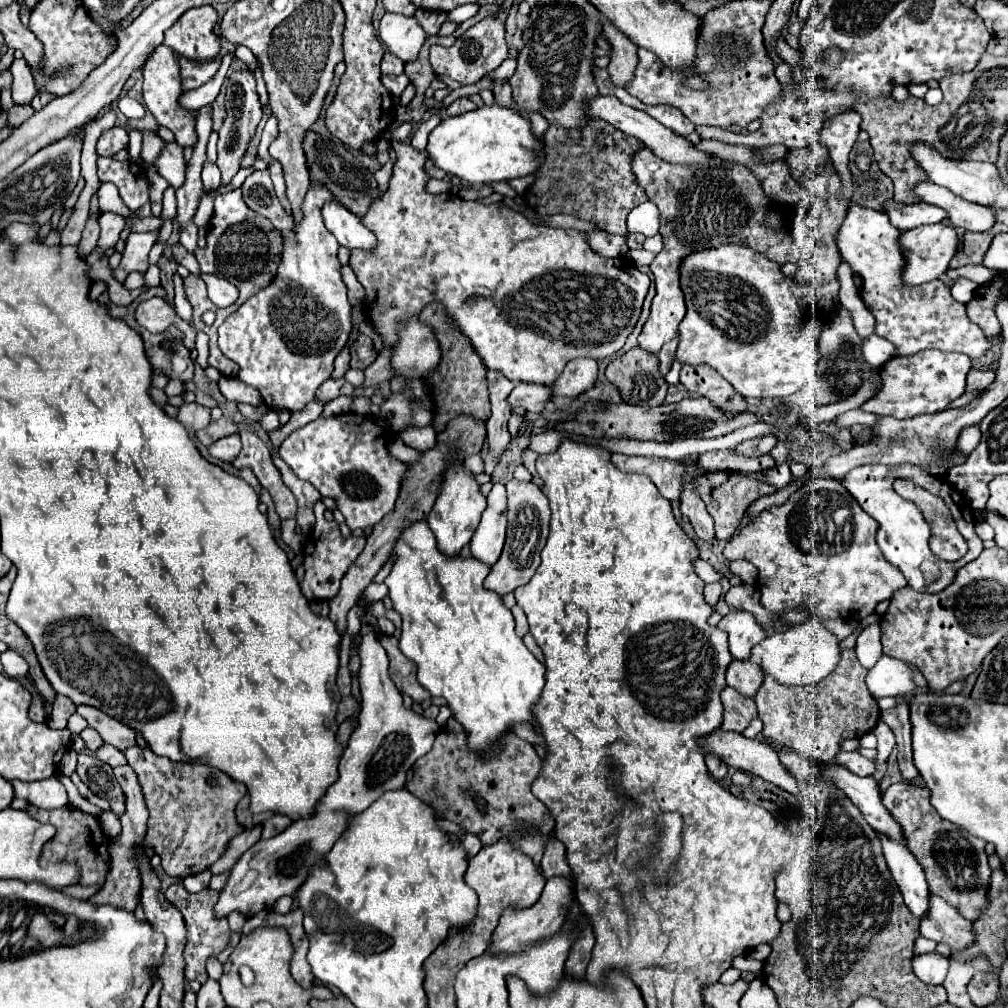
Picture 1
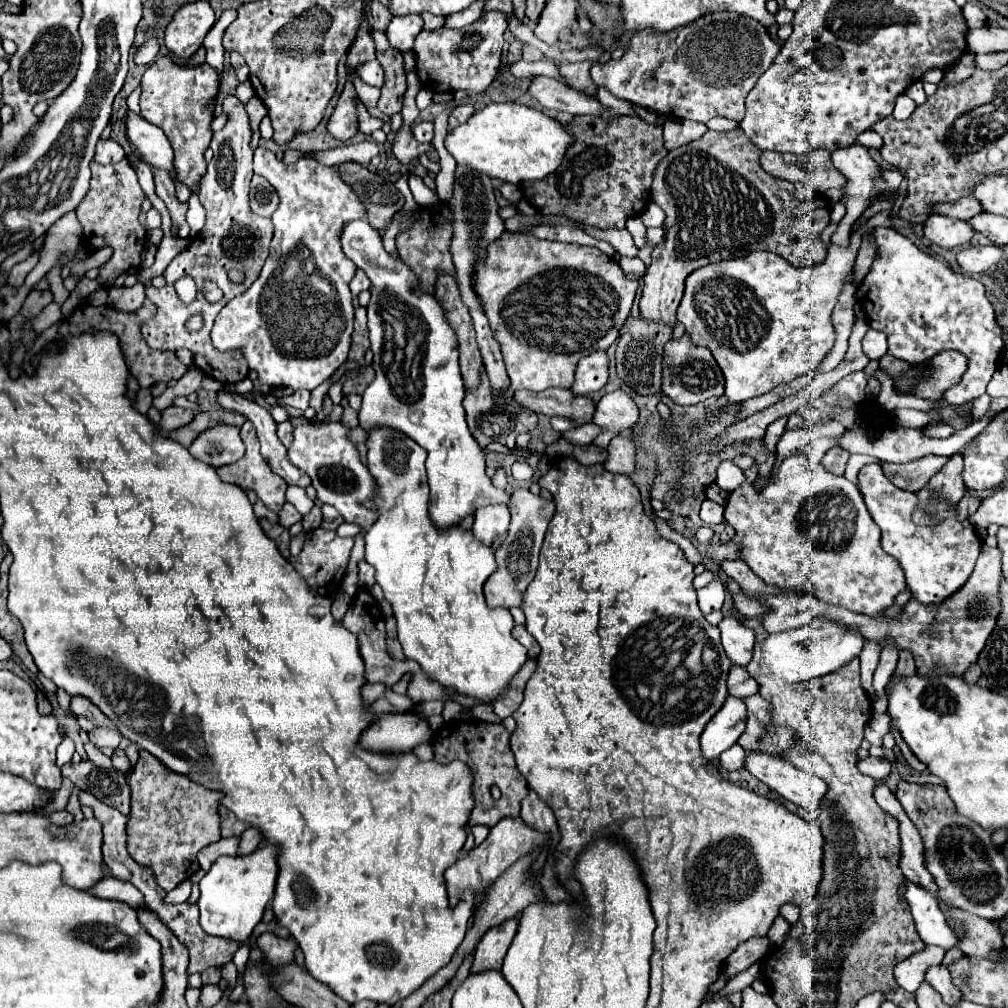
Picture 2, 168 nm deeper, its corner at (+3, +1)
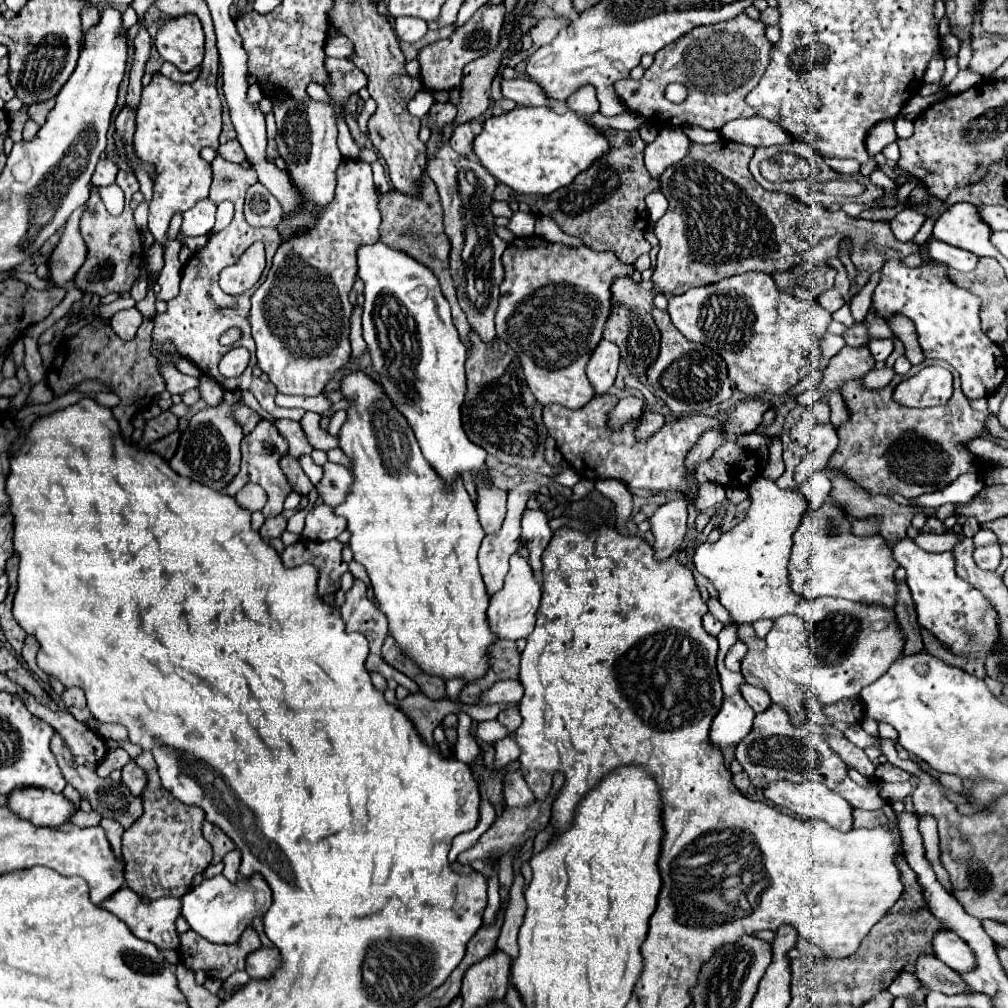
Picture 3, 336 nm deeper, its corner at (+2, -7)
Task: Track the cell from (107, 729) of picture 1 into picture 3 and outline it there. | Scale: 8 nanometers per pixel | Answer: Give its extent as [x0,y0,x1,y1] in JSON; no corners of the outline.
[62,687,86,707]

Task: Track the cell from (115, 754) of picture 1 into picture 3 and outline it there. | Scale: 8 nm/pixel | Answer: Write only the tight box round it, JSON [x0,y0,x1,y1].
[122,761,146,795]

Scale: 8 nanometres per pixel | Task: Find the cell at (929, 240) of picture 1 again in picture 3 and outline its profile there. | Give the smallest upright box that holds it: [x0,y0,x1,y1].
[932,203,1000,257]

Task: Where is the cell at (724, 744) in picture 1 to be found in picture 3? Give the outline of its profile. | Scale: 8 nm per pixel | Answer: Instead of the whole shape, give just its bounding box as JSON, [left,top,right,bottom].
[764,781,854,831]

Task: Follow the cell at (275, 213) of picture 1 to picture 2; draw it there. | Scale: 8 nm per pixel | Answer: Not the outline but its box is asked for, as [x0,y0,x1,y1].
[249,175,279,217]

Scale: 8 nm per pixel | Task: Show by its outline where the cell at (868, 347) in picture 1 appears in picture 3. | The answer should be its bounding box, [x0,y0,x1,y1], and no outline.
[868,339,894,363]

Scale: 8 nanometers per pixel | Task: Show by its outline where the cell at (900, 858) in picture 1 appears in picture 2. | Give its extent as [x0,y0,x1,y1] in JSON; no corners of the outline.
[905,881,957,951]

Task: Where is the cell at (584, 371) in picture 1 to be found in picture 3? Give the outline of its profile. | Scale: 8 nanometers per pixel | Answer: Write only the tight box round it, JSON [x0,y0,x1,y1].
[586,339,620,395]

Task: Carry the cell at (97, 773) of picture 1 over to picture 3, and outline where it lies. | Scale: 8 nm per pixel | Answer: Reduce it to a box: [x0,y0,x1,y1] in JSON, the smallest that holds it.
[50,733,142,829]

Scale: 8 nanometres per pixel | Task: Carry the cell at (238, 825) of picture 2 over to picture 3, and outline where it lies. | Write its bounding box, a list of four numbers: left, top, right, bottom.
[204,821,234,865]

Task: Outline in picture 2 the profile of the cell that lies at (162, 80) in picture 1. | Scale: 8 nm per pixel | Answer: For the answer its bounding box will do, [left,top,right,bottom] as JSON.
[141,55,219,189]

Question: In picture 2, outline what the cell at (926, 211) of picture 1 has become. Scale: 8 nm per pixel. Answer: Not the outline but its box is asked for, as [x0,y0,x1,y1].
[931,197,983,219]

